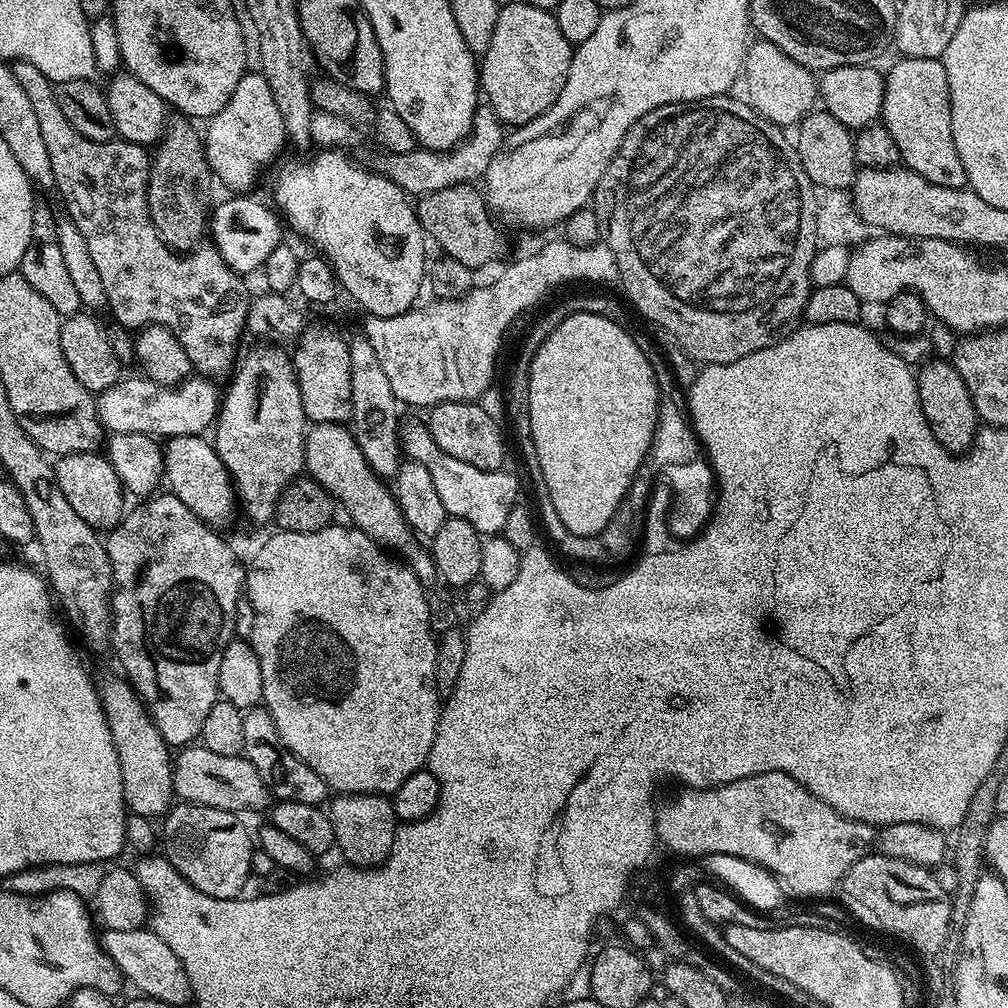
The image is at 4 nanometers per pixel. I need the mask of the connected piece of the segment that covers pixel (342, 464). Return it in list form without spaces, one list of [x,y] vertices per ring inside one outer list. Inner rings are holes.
[[[330,423],[313,425],[305,433],[304,466],[307,475],[323,487],[339,505],[341,503],[346,508],[352,518],[351,523],[356,528],[362,530],[381,547],[390,550],[393,550],[392,548],[400,550],[409,548],[414,536],[397,505],[395,495],[389,487],[388,489],[385,487],[387,486],[385,481],[371,470],[364,456],[362,456],[352,432],[345,425]]]

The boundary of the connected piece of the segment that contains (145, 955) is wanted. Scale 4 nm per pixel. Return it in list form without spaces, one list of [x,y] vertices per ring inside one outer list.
[[[147,927],[138,930],[107,930],[102,936],[104,953],[115,962],[125,981],[137,988],[137,993],[147,999],[158,1002],[170,1002],[180,1006],[193,999],[190,978],[186,978],[186,970],[182,962],[174,954],[172,945],[166,943],[163,936],[154,934]]]

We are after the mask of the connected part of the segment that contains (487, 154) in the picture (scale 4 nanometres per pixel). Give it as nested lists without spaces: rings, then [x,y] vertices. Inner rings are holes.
[[[487,106],[477,107],[472,122],[472,130],[461,144],[456,144],[448,152],[431,152],[429,148],[417,147],[406,154],[379,154],[370,163],[371,171],[394,182],[405,194],[412,198],[427,196],[429,192],[441,192],[450,186],[470,184],[479,181],[490,166],[494,154],[505,143],[506,128],[501,124],[494,110]]]

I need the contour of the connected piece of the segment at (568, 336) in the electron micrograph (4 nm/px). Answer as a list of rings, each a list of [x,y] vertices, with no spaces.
[[[575,312],[573,316],[568,316],[558,326],[558,330],[554,330],[554,334],[550,334],[546,338],[546,342],[542,342],[542,346],[538,350],[538,354],[534,354],[534,362],[530,366],[530,386],[528,387],[528,413],[530,414],[530,434],[534,438],[534,450],[536,451],[536,457],[538,458],[538,466],[542,466],[542,478],[544,479],[544,485],[546,490],[550,490],[550,502],[554,502],[554,510],[558,510],[558,518],[562,518],[562,526],[566,526],[566,530],[570,530],[574,534],[579,536],[596,536],[599,534],[610,521],[612,516],[618,510],[618,506],[623,502],[624,495],[627,494],[629,486],[632,484],[632,480],[637,476],[639,468],[644,463],[644,459],[648,456],[648,452],[651,449],[652,439],[655,436],[655,428],[657,420],[660,416],[660,402],[661,395],[659,387],[656,384],[654,370],[651,369],[650,362],[646,358],[646,354],[643,352],[641,345],[638,343],[637,337],[632,337],[622,325],[619,324],[619,319],[611,316],[603,316],[598,313],[586,313]]]

